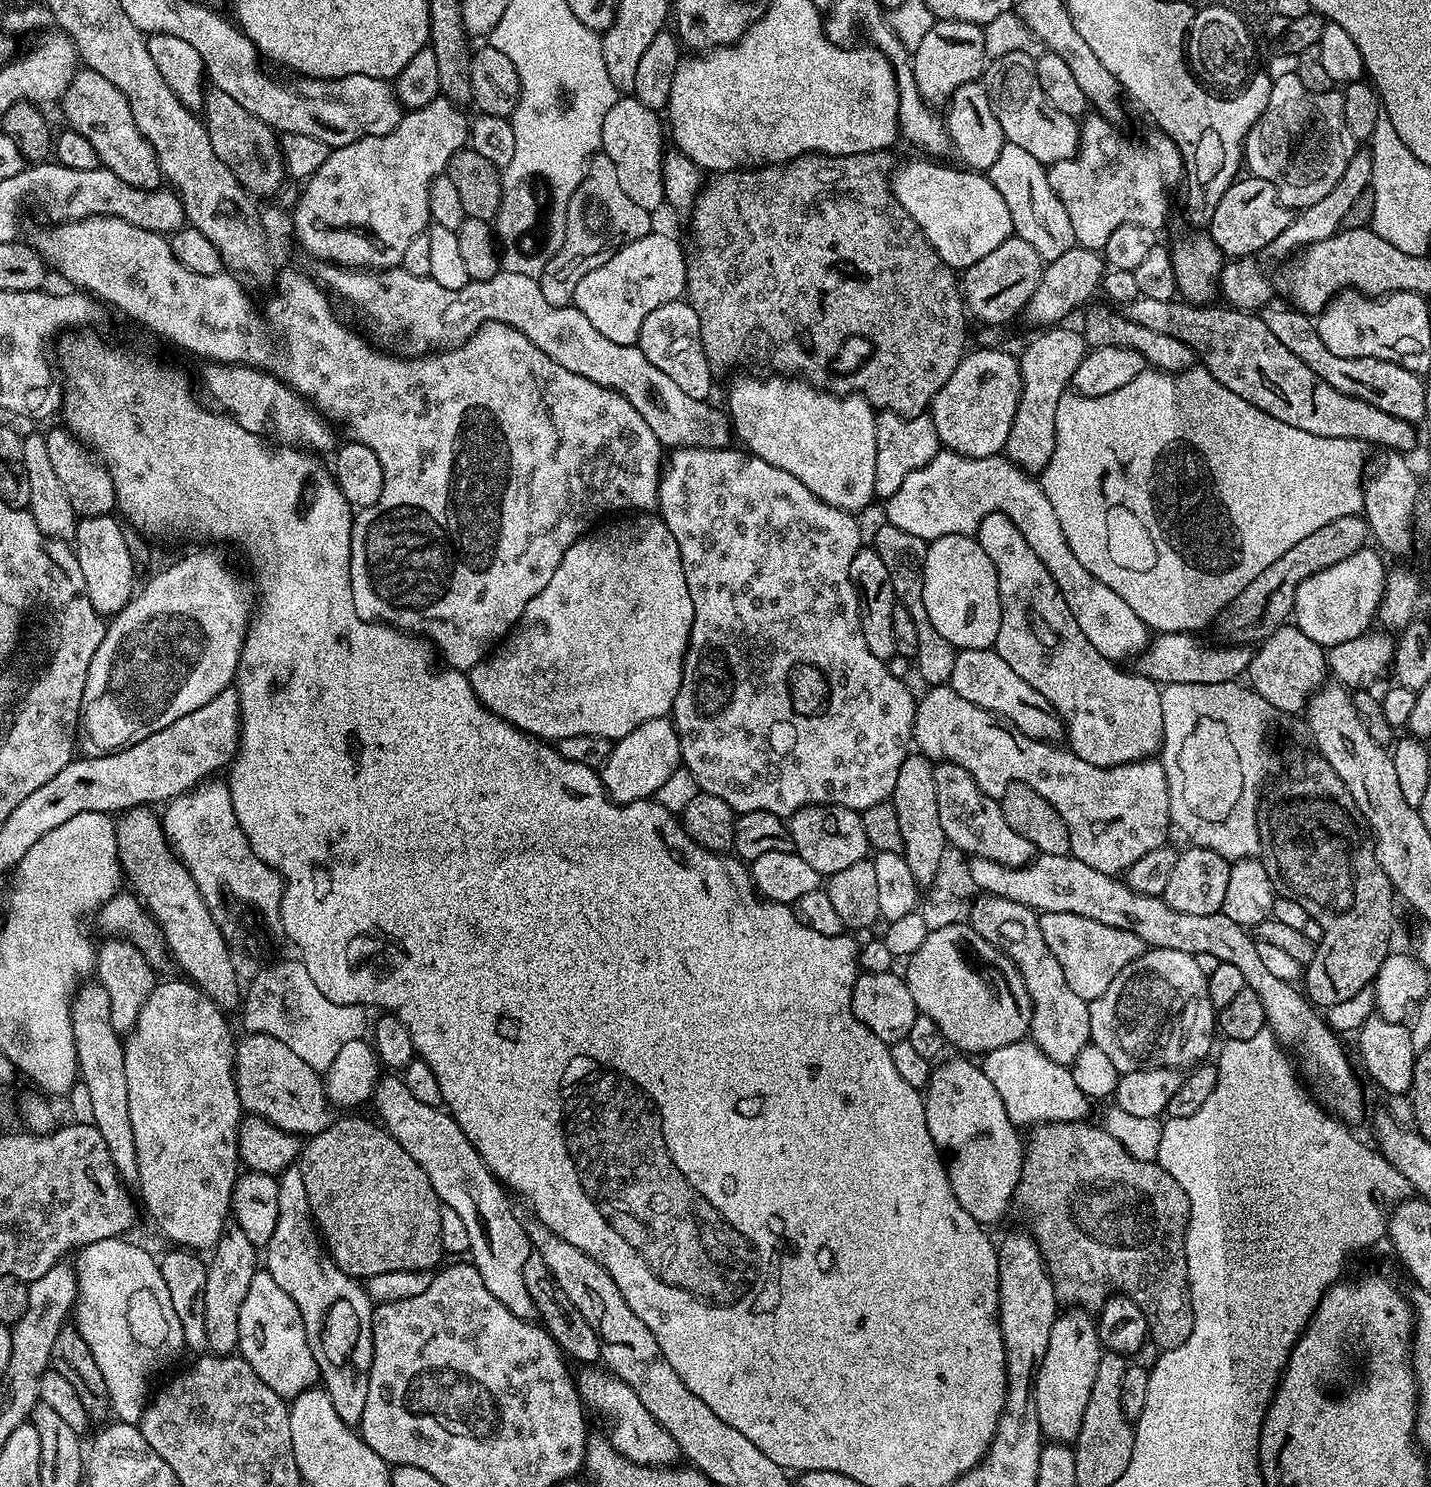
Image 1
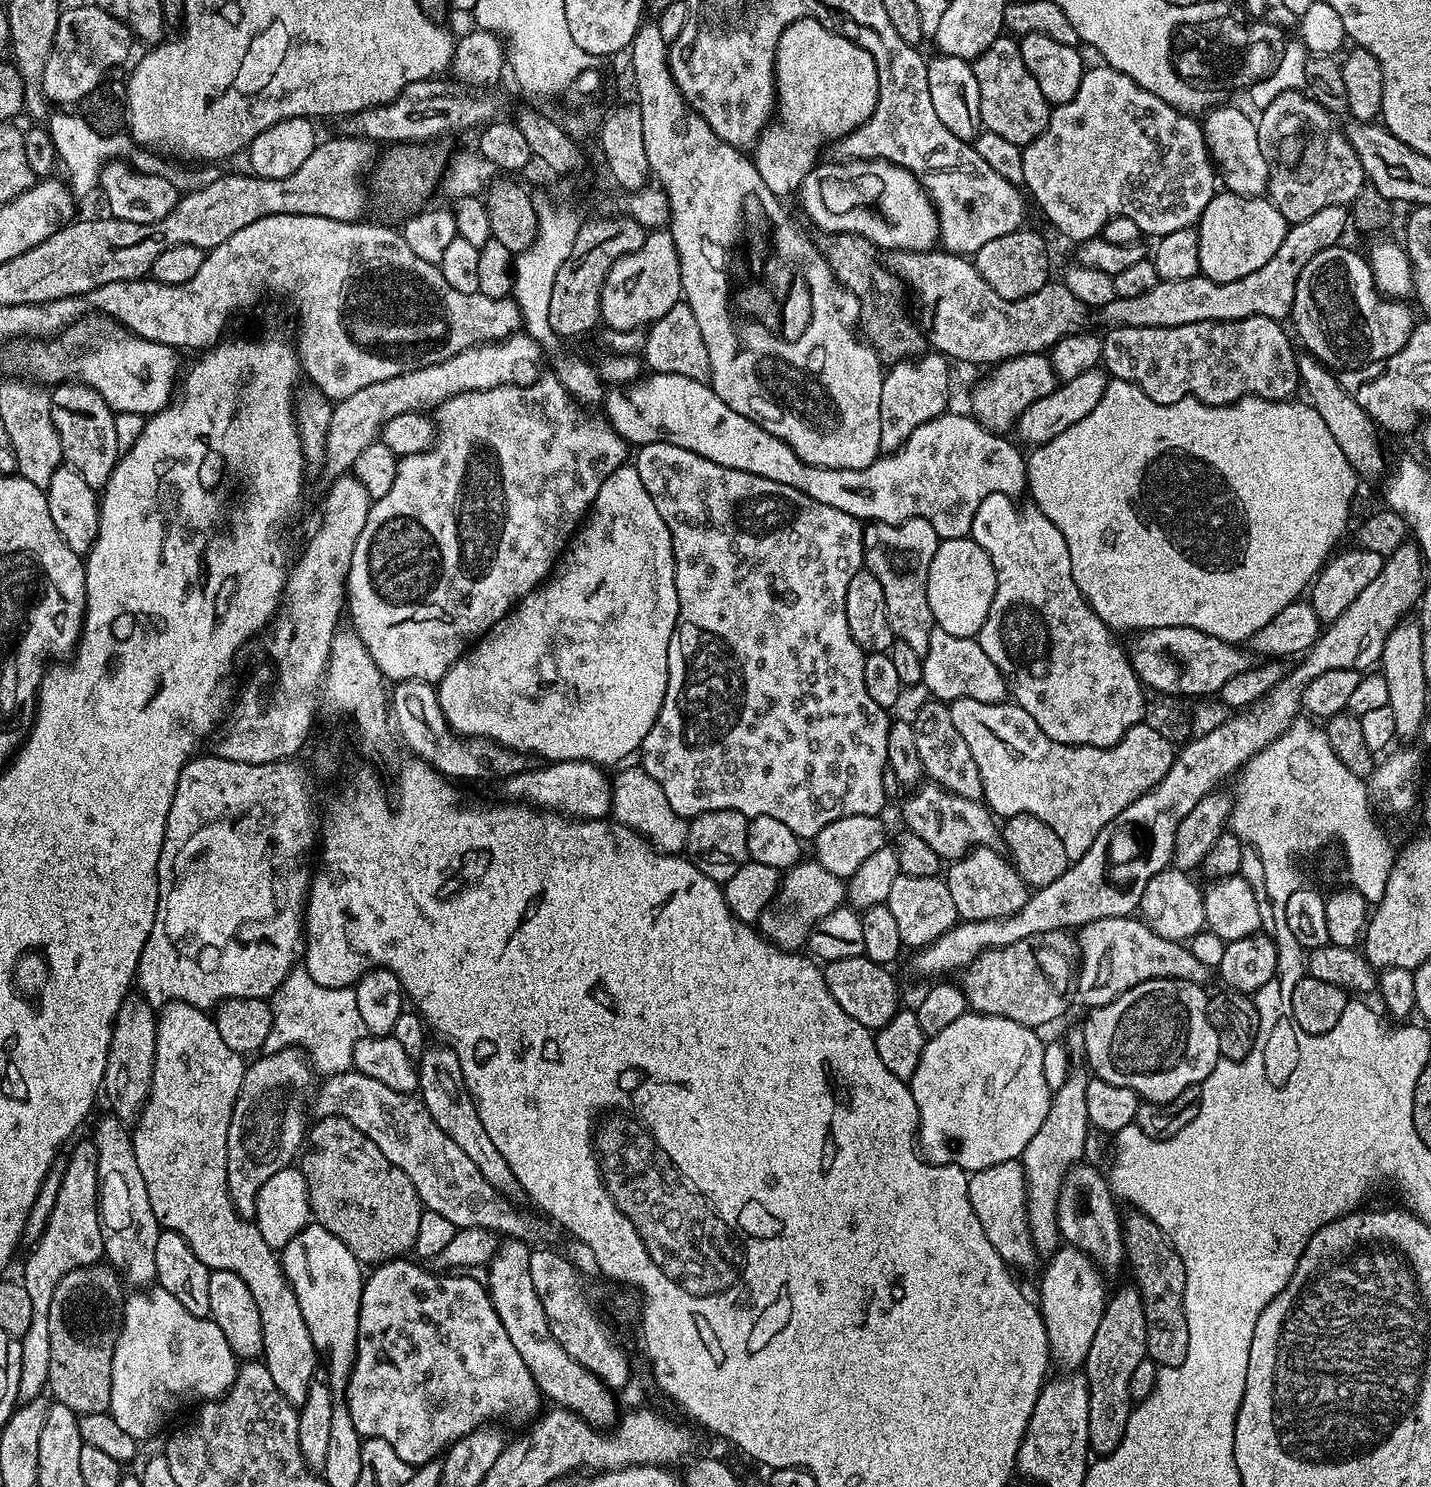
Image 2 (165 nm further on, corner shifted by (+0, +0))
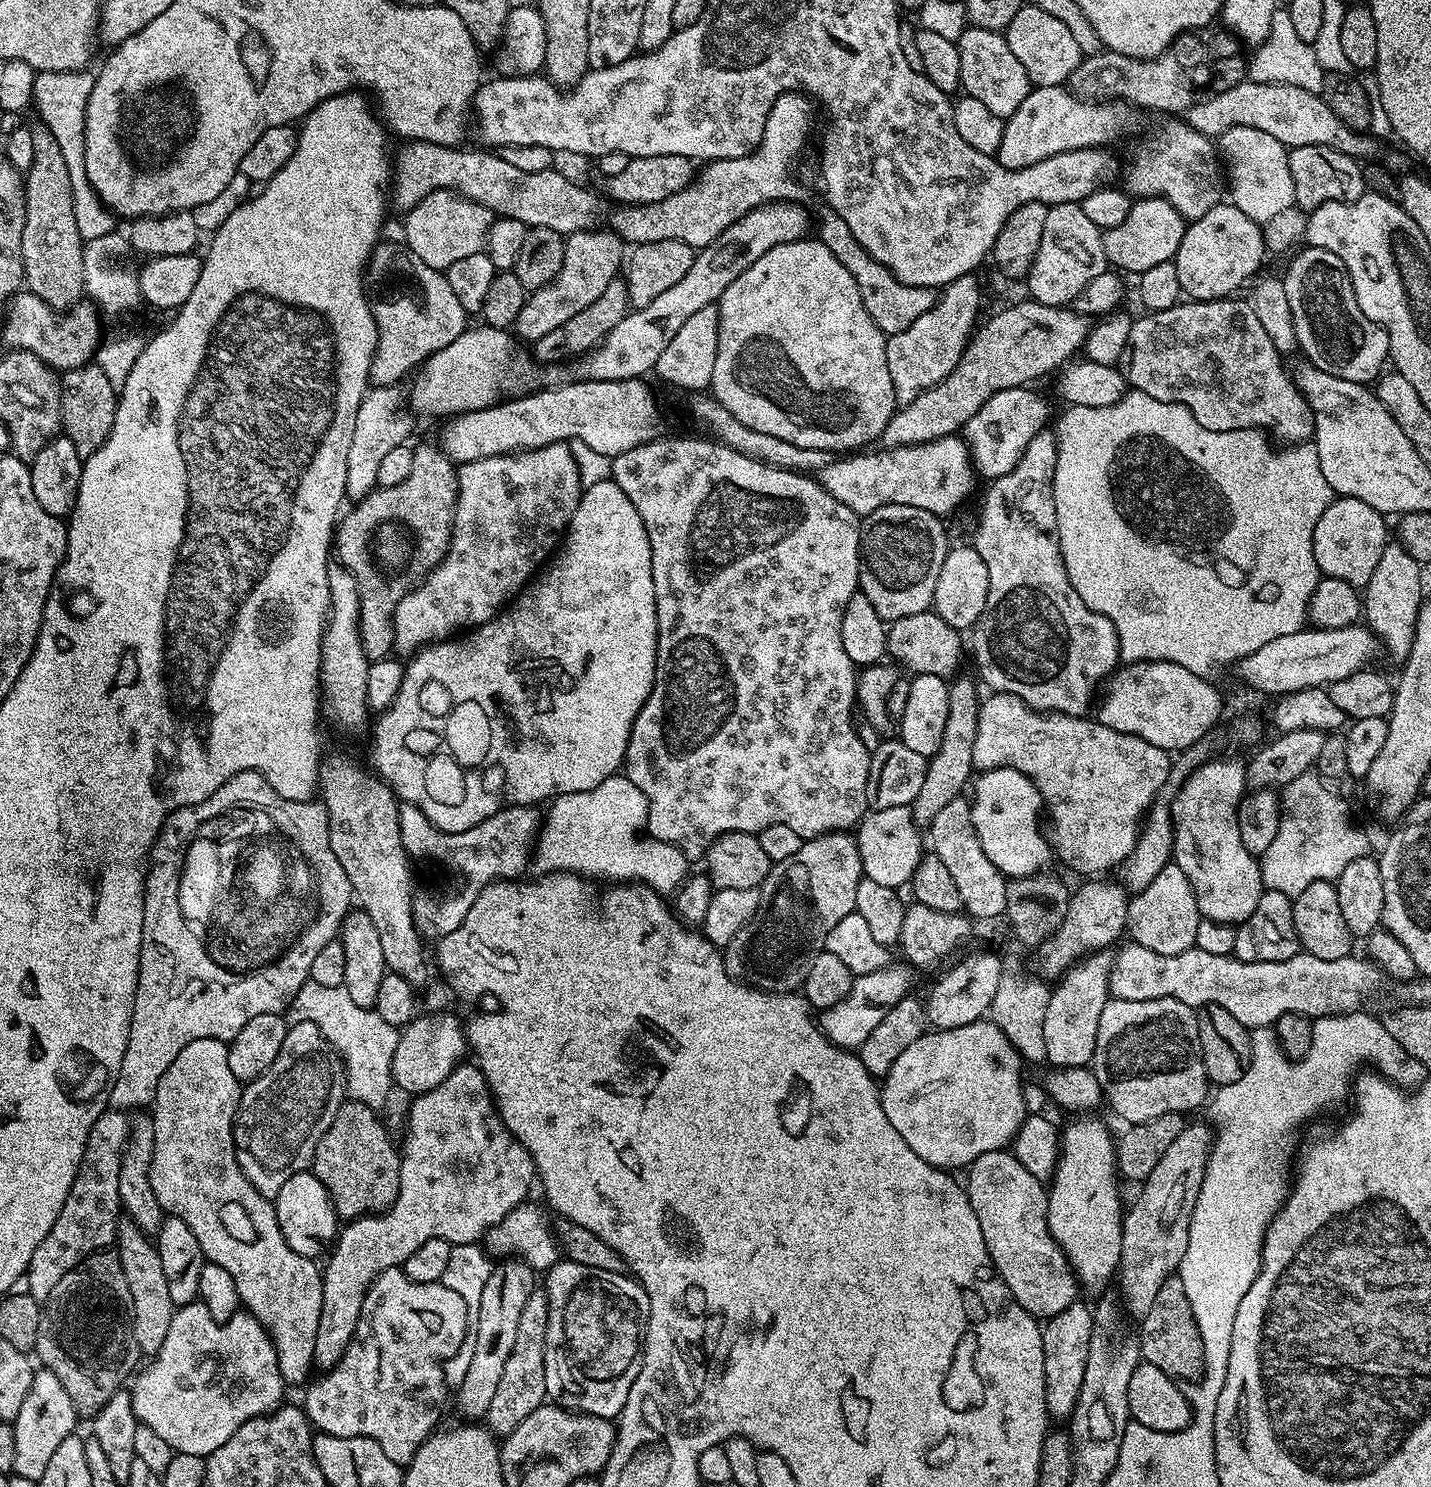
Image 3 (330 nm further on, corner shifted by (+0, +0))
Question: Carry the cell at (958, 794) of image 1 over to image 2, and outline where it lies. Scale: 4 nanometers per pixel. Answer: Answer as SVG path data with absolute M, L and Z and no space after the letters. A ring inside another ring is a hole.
M930 698L922 706L912 726L917 738L923 775L931 783L941 784L948 792L958 794L962 798L980 800L984 795L982 774L978 774L978 766L974 763L974 754L970 754L970 746L966 746L962 734L958 734L958 729L954 727L948 704L943 700Z

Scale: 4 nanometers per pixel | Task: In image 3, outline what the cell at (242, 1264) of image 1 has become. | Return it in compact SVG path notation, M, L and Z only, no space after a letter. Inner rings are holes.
M314 1022L292 1024L278 1058L261 1076L247 1081L240 1093L232 1137L236 1161L250 1186L267 1200L275 1201L289 1178L309 1171L318 1142L345 1099L344 1060Z

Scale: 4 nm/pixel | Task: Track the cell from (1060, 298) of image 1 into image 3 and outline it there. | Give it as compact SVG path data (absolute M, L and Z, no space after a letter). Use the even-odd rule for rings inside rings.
M1146 196L1137 199L1133 203L1130 214L1126 214L1126 219L1119 226L1103 229L1102 250L1113 269L1119 270L1124 274L1129 274L1128 272L1139 274L1167 260L1175 261L1176 251L1182 242L1185 227L1186 221L1184 217L1178 214L1178 210L1174 210L1174 206L1170 206L1170 202L1166 202L1161 196Z

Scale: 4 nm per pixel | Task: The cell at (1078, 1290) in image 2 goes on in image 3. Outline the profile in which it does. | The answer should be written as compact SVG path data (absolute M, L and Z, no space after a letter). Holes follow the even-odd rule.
M1076 1118L1068 1129L1062 1132L1060 1161L1056 1163L1056 1173L1052 1176L1048 1193L1048 1229L1063 1250L1068 1265L1076 1274L1076 1279L1090 1291L1100 1294L1105 1291L1104 1283L1117 1275L1122 1254L1122 1204L1120 1192L1116 1189L1118 1169L1116 1166L1116 1144L1108 1128L1096 1118Z

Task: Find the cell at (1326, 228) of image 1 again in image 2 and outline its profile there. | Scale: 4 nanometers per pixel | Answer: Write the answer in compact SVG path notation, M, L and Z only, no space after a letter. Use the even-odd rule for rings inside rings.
M1345 205L1326 206L1326 210L1318 210L1318 214L1306 218L1306 222L1291 225L1274 258L1270 258L1262 270L1254 270L1254 274L1246 274L1246 278L1238 278L1238 282L1219 284L1199 274L1194 278L1182 278L1182 282L1161 280L1154 290L1146 290L1146 294L1138 294L1138 298L1117 296L1115 300L1106 302L1106 306L1099 309L1098 316L1112 330L1151 330L1207 320L1241 320L1251 316L1283 321L1291 317L1294 290L1302 266L1306 266L1314 254L1337 247L1343 241L1340 239L1344 231L1349 231L1349 228L1350 212Z

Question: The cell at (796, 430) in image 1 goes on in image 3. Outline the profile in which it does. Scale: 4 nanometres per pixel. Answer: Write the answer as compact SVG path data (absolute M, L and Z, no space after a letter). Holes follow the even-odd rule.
M805 238L786 242L782 246L774 246L774 250L766 250L754 266L742 270L730 286L720 295L718 301L720 317L718 318L718 354L714 358L714 378L710 389L711 395L742 422L742 426L750 426L750 430L758 430L758 434L771 434L774 438L782 438L782 442L790 442L794 446L813 448L833 454L848 454L853 450L863 449L873 440L879 441L886 430L893 412L898 405L894 394L894 382L890 382L890 366L886 362L886 334L866 314L866 306L862 306L862 294L858 294L858 282L830 250L818 238Z

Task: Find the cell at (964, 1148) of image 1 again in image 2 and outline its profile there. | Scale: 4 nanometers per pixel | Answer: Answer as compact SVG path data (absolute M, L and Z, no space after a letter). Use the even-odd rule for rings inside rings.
M1011 1160L973 1172L968 1178L968 1189L970 1206L974 1206L974 1214L978 1214L978 1222L982 1222L986 1238L990 1238L990 1246L998 1250L998 1254L1009 1266L1017 1269L1030 1267L1038 1259L1038 1253L1028 1225L1028 1191L1023 1163Z

